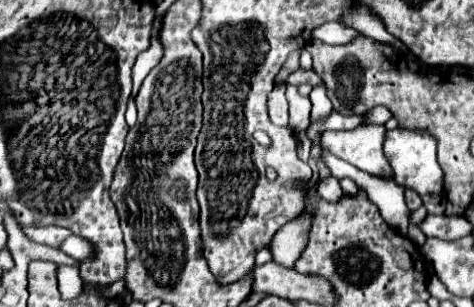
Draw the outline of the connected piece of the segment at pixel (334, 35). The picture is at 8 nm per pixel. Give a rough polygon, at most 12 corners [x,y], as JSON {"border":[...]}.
{"border":[[336,21],[324,23],[312,31],[312,39],[322,43],[350,43],[354,29]]}

